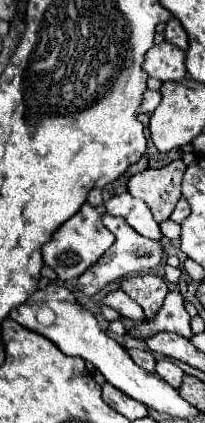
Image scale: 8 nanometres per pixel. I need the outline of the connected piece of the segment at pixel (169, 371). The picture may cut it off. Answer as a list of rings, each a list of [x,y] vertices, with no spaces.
[[[161,359],[161,361],[157,361],[157,367],[155,367],[155,371],[171,385],[171,387],[175,387],[175,389],[179,389],[181,387],[181,379],[183,379],[183,369],[181,367],[177,367],[173,361],[169,361],[169,359]]]

